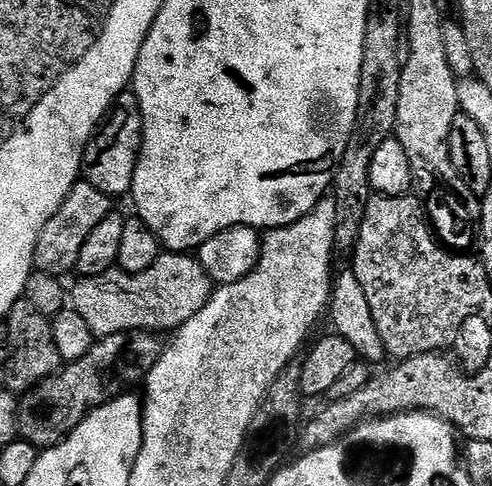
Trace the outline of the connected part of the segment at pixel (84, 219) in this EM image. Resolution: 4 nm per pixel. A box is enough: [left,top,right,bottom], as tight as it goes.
[35,182,113,278]

